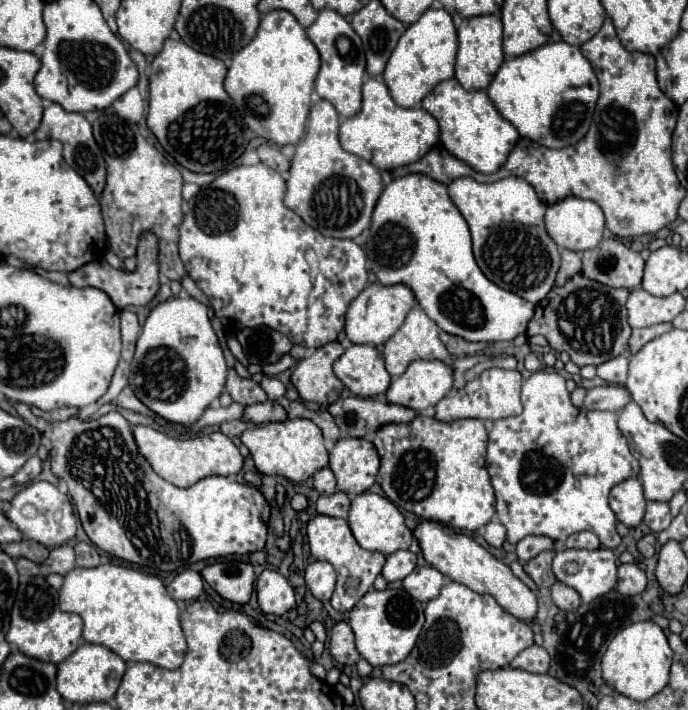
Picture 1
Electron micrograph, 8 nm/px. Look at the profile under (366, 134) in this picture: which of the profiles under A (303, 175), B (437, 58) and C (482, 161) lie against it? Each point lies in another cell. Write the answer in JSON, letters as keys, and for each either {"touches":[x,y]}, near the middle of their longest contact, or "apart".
{"A":{"touches":[360,157]},"B":{"touches":[396,101]},"C":{"touches":[436,121]}}

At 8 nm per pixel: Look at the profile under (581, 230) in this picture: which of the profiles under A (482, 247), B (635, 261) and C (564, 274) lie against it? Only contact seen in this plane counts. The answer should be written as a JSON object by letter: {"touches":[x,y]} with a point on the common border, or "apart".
{"A":{"touches":[547,232]},"B":{"touches":[595,246]},"C":{"touches":[570,249]}}

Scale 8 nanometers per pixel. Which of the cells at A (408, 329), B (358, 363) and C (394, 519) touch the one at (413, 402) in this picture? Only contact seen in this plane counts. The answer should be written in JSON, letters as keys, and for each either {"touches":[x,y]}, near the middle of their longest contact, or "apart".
{"A":{"touches":[421,359]},"B":{"touches":[387,388]},"C":"apart"}

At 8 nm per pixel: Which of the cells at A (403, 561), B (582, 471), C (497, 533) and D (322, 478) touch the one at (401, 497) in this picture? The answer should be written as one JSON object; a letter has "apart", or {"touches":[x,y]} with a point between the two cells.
{"A":"apart","B":{"touches":[493,491]},"C":{"touches":[487,522]},"D":"apart"}

